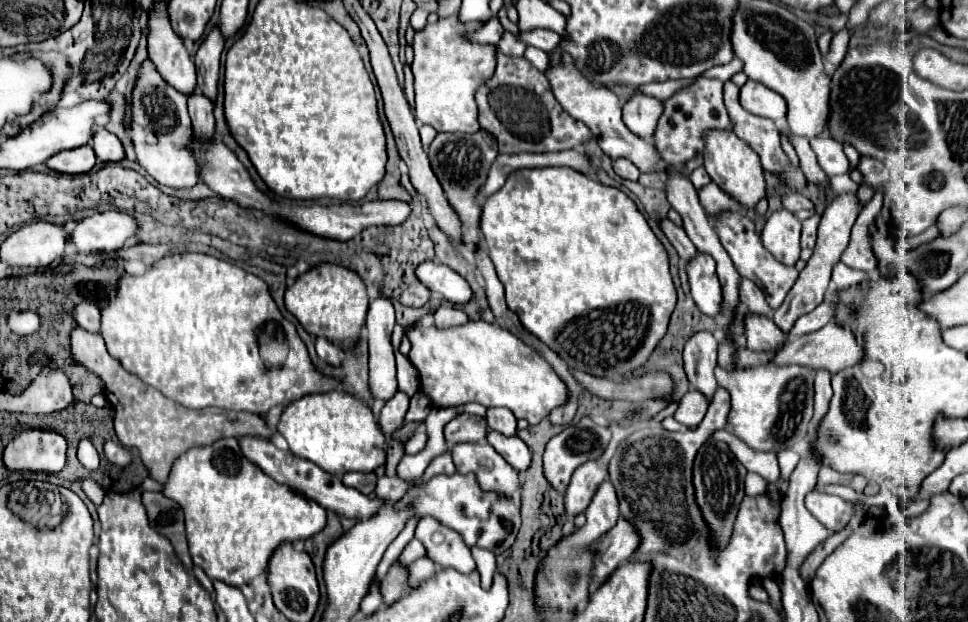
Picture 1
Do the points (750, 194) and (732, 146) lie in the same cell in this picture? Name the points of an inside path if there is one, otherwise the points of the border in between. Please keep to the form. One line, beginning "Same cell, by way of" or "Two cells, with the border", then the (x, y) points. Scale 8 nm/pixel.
Same cell, by way of (752, 182), (742, 174)

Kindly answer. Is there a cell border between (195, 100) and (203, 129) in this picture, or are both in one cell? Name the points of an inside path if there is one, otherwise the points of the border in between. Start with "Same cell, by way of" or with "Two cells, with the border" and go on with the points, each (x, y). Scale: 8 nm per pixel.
Same cell, by way of (201, 115)

